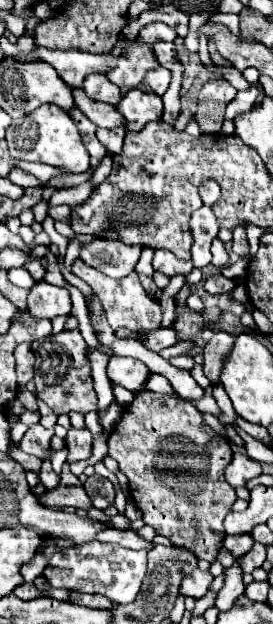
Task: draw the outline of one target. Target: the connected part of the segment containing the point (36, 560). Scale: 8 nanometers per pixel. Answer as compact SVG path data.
M36 552L36 556L34 556L28 564L24 564L24 568L22 568L22 576L24 576L26 582L38 578L38 576L44 572L48 560L46 560L42 554L44 554L44 552Z

